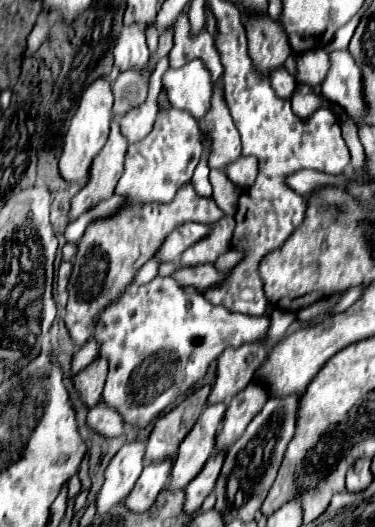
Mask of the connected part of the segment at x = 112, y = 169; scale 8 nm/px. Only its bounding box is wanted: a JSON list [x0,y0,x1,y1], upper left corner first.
[69,122,127,222]

